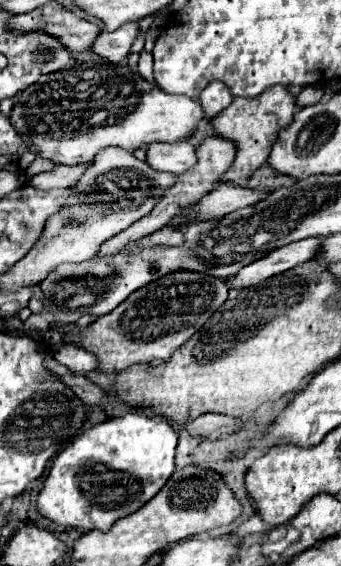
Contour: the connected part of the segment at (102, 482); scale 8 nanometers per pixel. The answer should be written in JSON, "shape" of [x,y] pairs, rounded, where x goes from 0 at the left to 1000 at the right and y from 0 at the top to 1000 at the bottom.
{"shape":[[[378,728],[349,739],[326,739],[279,756],[243,763],[220,781],[208,781],[161,813],[126,866],[109,880],[109,901],[155,919],[161,926],[214,929],[243,940],[296,936],[314,940],[349,915],[367,915],[425,894],[513,834],[507,806],[519,792],[519,763],[490,746],[455,746],[419,728]]]}

